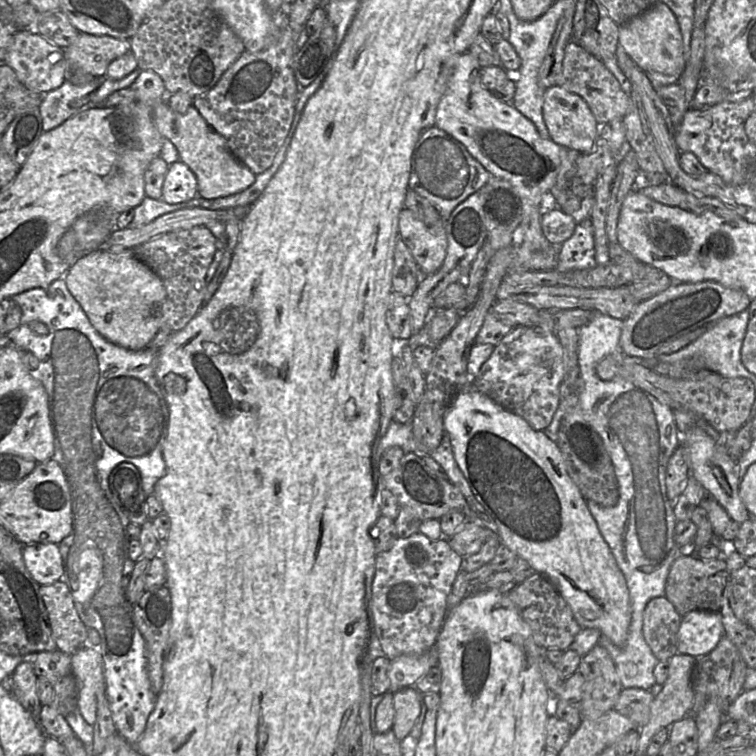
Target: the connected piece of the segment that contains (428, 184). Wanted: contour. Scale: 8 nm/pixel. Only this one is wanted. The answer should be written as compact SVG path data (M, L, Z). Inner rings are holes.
M432 126L417 141L409 176L409 189L427 199L447 220L455 207L483 187L492 176L455 137Z

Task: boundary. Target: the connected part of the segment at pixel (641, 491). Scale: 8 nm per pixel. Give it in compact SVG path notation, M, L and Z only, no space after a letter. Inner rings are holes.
M595 312L586 325L577 329L578 362L583 381L583 389L579 394L579 403L585 419L601 437L611 458L617 478L619 500L615 506L604 507L592 500L586 502L601 535L608 544L619 569L625 577L631 606L631 623L625 643L618 646L613 644L606 636L601 635L598 644L604 647L611 656L623 688L648 690L656 684L653 670L658 660L643 636L643 612L651 599L665 595L669 570L679 556L679 546L674 540L674 529L677 520L672 507L673 501L667 496L666 470L671 456L681 445L681 436L676 426L674 412L669 406L661 403L652 394L621 376L615 376L609 381L601 380L597 376L596 366L603 358L622 359L623 357L631 357L623 352L620 345L623 323L624 320Z

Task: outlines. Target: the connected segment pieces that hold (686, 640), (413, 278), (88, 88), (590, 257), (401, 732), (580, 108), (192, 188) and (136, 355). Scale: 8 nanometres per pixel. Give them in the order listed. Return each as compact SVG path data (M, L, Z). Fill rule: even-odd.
M694 610L681 618L676 634L677 653L700 658L710 653L725 635L719 611Z
M399 238L394 249L392 289L408 299L415 293L422 278L423 274L417 262Z
M95 77L91 82L84 85L76 85L70 80L65 80L62 85L44 94L43 101L39 106L42 117L43 131L49 131L75 114L81 109L70 106L71 102L84 99L99 88L106 77Z
M591 218L576 224L572 236L559 246L557 272L596 267L594 228Z
M407 687L393 694L394 724L391 730L399 741L408 735L421 713L418 693L415 687Z
M552 86L544 92L543 118L550 139L566 149L579 153L591 153L595 147L599 124L588 104L577 94L560 86Z
M182 161L168 168L162 189L162 199L169 204L187 202L198 195L198 182L194 172Z
M62 278L45 288L33 288L10 299L21 308L22 315L19 327L6 336L16 348L31 352L39 360L39 367L29 371L41 381L47 392L54 444L52 459L60 465L71 496L70 535L73 534L73 544L59 580L67 585L84 625L97 630L100 635L98 650L103 658L106 695L113 722L117 733L128 743L135 745L144 733L157 695L152 691L148 676L145 640L137 627L133 604L125 594L130 577L123 575L130 542L127 536L127 525L130 522L115 502L108 478L117 465L130 463L139 471L142 488L149 496L153 494L156 482L165 474L162 445L166 436L168 410L155 376L159 350L145 348L131 351L105 339L92 326ZM32 321L45 324L47 334L32 331L29 327Z

